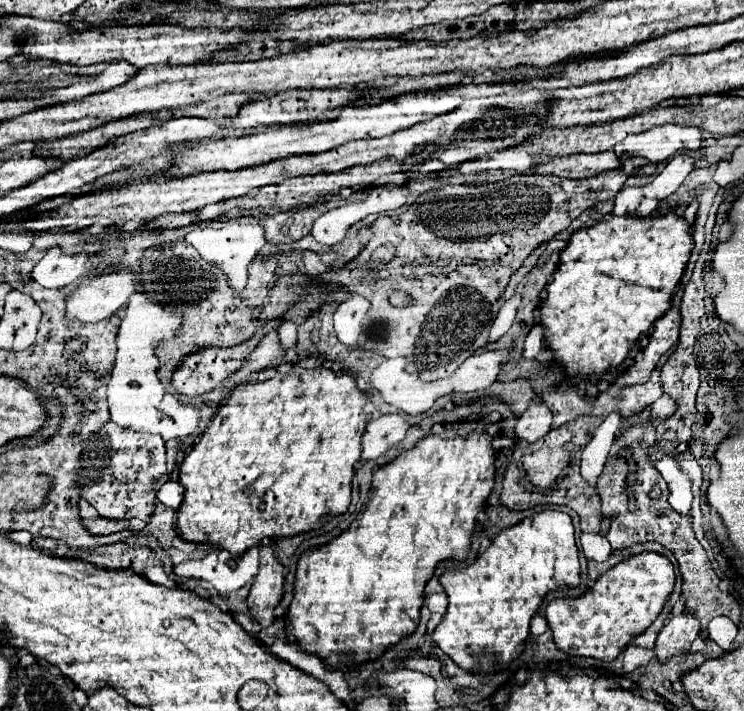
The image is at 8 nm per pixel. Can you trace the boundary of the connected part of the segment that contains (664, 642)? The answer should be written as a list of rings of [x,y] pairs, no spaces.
[[[685,610],[673,612],[657,636],[657,644],[655,644],[657,660],[665,662],[673,656],[687,654],[691,650],[691,642],[699,636],[699,632],[701,626],[695,616],[687,614]]]

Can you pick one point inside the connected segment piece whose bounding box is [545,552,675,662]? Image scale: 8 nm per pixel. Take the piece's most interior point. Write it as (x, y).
(625, 601)

